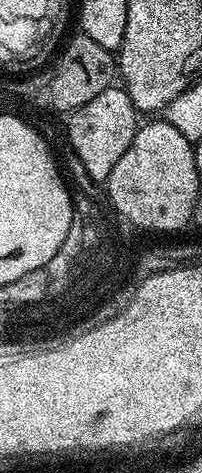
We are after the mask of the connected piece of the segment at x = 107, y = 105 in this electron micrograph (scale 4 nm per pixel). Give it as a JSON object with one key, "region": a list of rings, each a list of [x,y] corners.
{"region":[[[113,87],[102,91],[102,95],[94,95],[90,103],[71,110],[68,117],[68,141],[80,160],[80,165],[100,183],[107,182],[110,171],[114,171],[114,163],[126,155],[126,147],[134,139],[138,128],[138,111],[130,99],[130,95],[122,87]]]}

